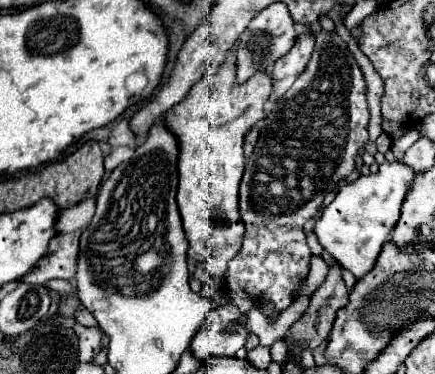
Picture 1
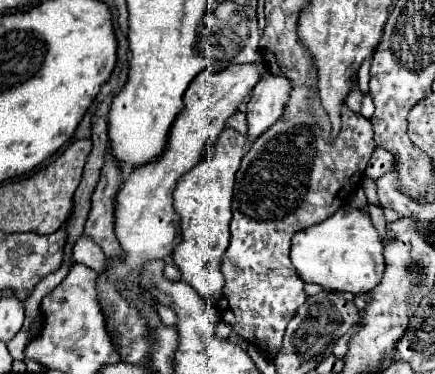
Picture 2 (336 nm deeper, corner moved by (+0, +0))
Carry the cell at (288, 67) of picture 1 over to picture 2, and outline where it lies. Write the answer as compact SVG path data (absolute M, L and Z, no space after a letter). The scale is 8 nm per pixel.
M265 73L261 75L261 81L257 81L255 89L251 91L251 101L247 103L247 137L249 143L253 143L261 133L265 133L265 129L269 129L271 125L277 123L277 119L283 113L283 105L289 97L289 81L281 75L271 75Z

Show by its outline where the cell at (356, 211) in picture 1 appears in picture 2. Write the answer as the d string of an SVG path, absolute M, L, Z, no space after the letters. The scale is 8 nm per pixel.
M343 207L323 223L311 225L295 233L291 261L301 281L317 283L327 291L341 291L353 295L365 295L373 291L385 271L383 245L369 215L361 209L351 207Z

